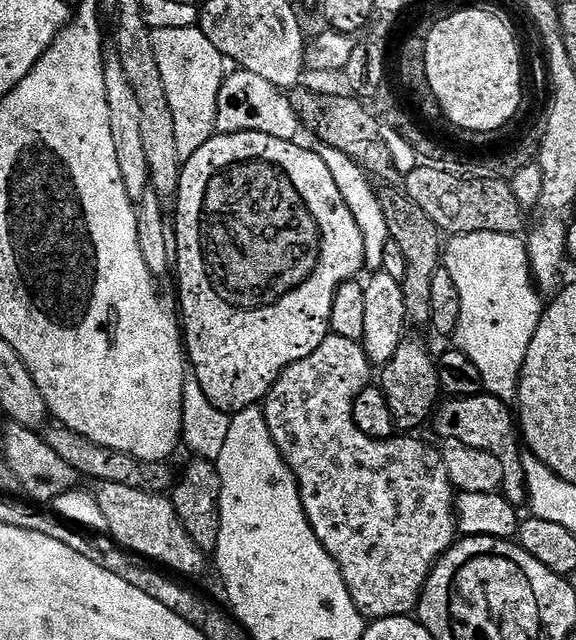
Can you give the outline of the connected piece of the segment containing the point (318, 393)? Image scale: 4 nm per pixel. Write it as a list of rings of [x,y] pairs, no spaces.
[[[329,333],[322,341],[322,345],[318,345],[318,349],[310,353],[310,357],[302,357],[302,361],[292,363],[280,374],[278,381],[268,390],[268,395],[262,400],[262,410],[266,417],[266,425],[270,429],[270,437],[274,437],[274,445],[278,445],[282,457],[288,462],[288,467],[293,477],[296,478],[297,485],[300,486],[300,500],[318,541],[322,541],[326,553],[330,553],[330,557],[334,557],[334,561],[340,566],[340,572],[346,581],[346,589],[350,589],[350,597],[360,610],[360,614],[365,620],[375,621],[399,615],[411,616],[415,612],[416,605],[420,601],[420,594],[424,591],[434,565],[451,549],[452,544],[457,542],[458,532],[456,530],[454,488],[446,473],[443,454],[439,450],[435,451],[434,448],[427,447],[424,443],[419,443],[416,437],[371,439],[366,437],[366,433],[362,433],[362,429],[358,429],[358,425],[354,425],[354,413],[352,412],[354,397],[358,397],[358,393],[362,393],[362,389],[369,386],[368,370],[370,370],[370,364],[367,355],[357,340]]]

